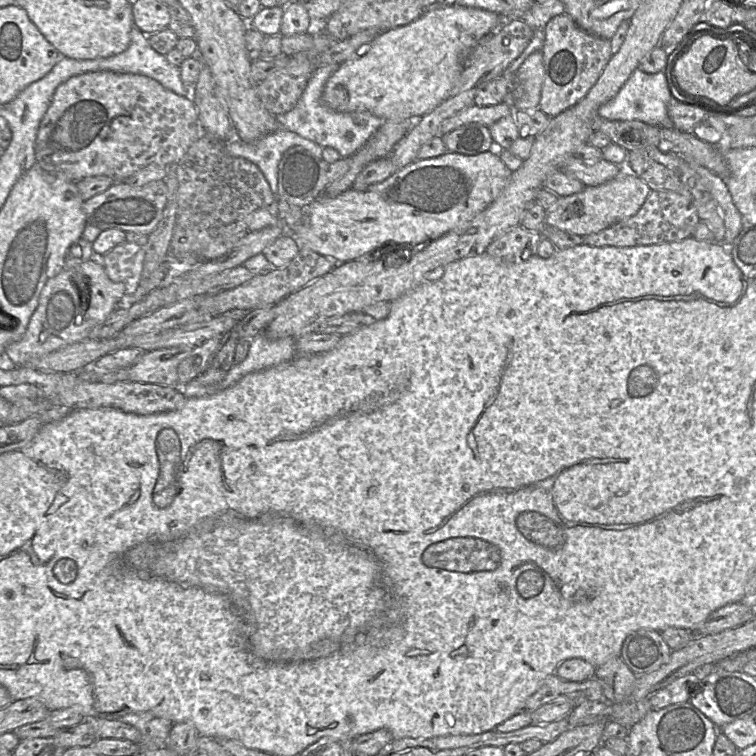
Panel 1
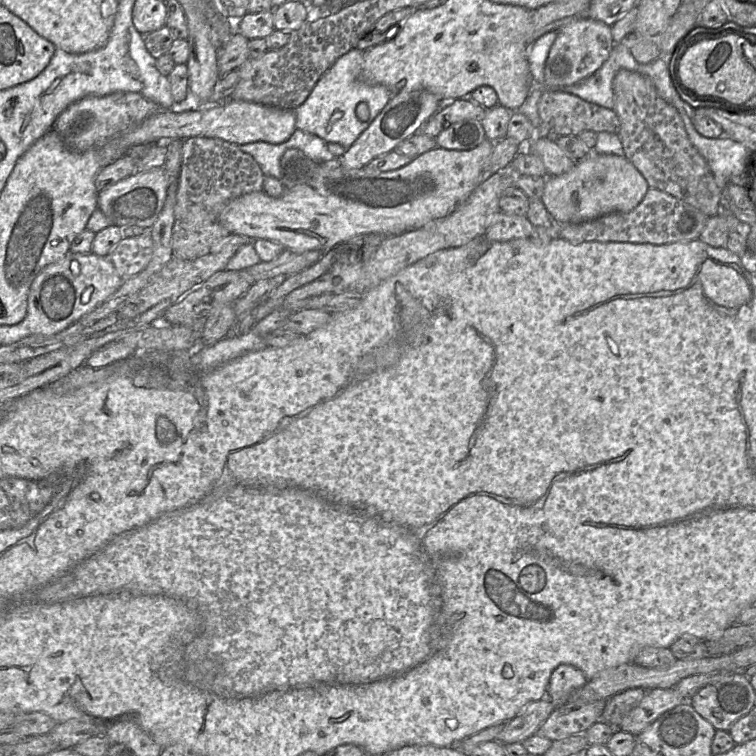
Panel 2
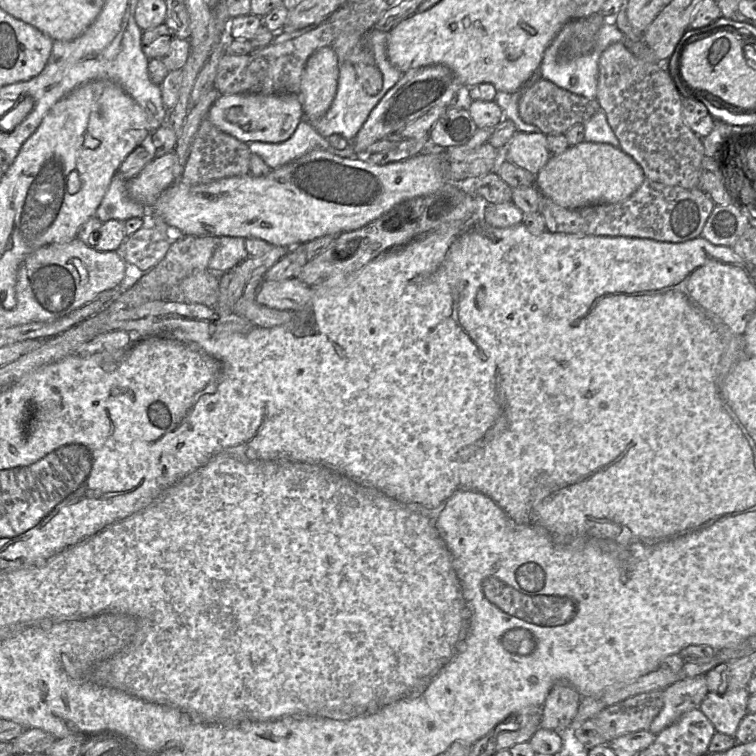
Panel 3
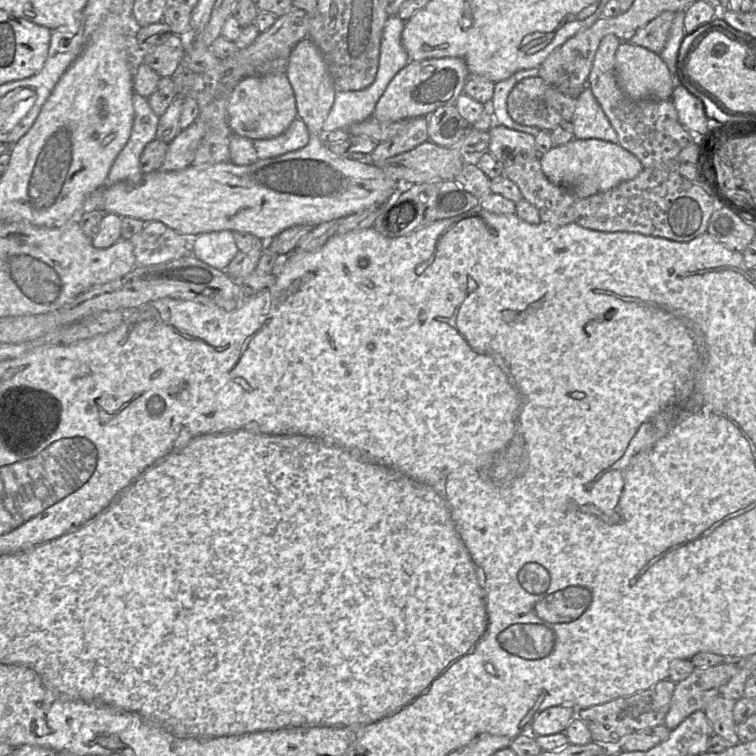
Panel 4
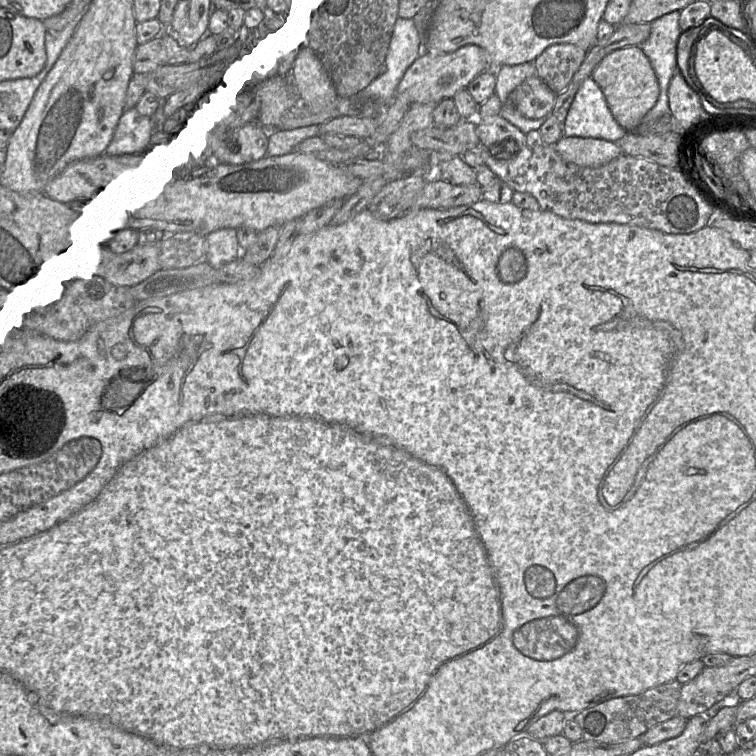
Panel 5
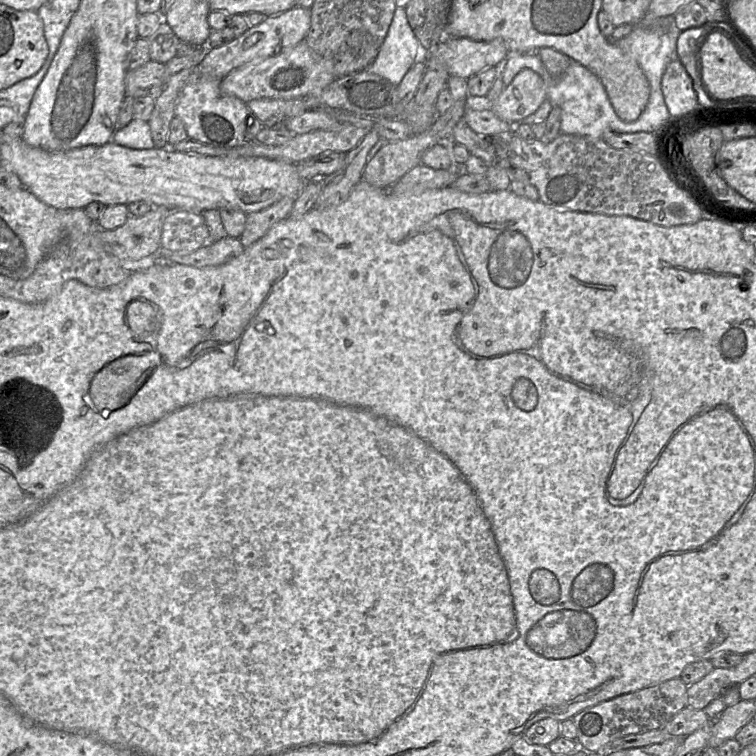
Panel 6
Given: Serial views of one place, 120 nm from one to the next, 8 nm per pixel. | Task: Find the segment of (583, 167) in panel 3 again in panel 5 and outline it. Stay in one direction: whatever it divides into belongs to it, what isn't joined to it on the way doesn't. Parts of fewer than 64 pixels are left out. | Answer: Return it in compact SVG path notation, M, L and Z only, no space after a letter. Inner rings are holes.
M561 137L556 151L567 162L584 167L599 167L622 155L615 142L598 138Z

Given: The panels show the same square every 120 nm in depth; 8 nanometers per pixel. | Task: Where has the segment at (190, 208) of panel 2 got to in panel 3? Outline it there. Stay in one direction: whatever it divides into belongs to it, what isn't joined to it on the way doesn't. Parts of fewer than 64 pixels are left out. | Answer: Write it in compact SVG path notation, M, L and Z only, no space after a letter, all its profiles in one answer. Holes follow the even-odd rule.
M206 116L201 121L195 134L180 180L188 185L197 185L222 178L249 174L250 156L248 144L219 130Z

